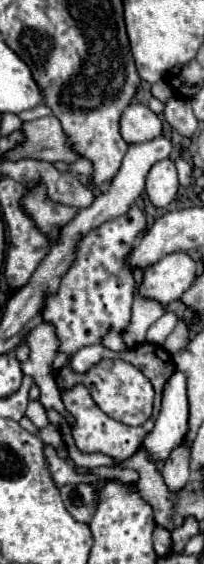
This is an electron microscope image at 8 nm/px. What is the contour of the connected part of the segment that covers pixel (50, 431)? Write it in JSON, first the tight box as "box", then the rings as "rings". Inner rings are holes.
{"box":[39,425,67,457],"rings":[[[47,425],[47,427],[39,429],[39,437],[41,437],[43,443],[53,445],[53,447],[59,451],[61,457],[67,457],[67,449],[65,449],[63,439],[61,439],[61,435],[59,435],[59,429],[57,429],[55,425]]]}

